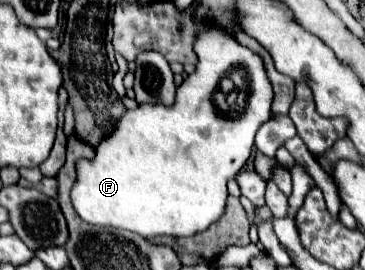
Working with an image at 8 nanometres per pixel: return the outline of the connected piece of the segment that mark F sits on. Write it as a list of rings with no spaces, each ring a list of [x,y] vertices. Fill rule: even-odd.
[[[207,20],[199,26],[195,34],[193,50],[197,58],[195,72],[185,78],[177,88],[177,98],[171,108],[163,104],[141,104],[135,110],[127,110],[125,116],[117,122],[117,132],[105,138],[97,150],[95,160],[77,162],[77,180],[73,184],[73,206],[77,214],[97,226],[113,226],[137,232],[145,240],[155,236],[193,236],[215,224],[225,212],[227,204],[227,180],[235,178],[237,172],[245,166],[253,150],[253,138],[263,122],[267,122],[273,104],[273,86],[267,78],[265,62],[259,54],[251,52],[247,46],[241,46],[233,34],[217,26],[213,20]],[[235,68],[243,68],[249,74],[249,100],[245,110],[235,118],[225,118],[219,114],[213,96],[219,90],[219,80]]]

